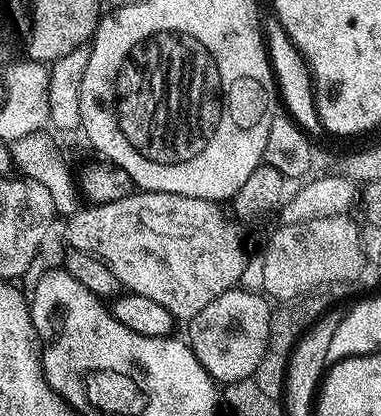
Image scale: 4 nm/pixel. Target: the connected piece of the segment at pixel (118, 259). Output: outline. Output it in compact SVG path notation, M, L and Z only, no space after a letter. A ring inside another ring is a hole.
M134 191L123 199L115 199L115 203L89 203L69 215L64 222L66 246L103 259L103 263L115 271L122 290L147 295L147 299L155 299L155 303L167 307L178 322L188 323L211 303L211 299L219 299L219 295L234 288L245 270L247 252L241 229L221 209L224 208L216 201L174 193Z

